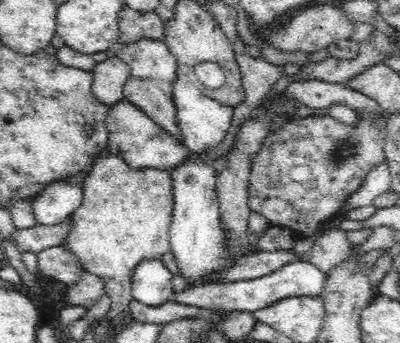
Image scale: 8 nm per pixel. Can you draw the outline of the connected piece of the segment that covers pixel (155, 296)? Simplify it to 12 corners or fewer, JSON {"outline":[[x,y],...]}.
{"outline":[[162,258],[143,261],[133,273],[133,298],[160,306],[173,294]]}

